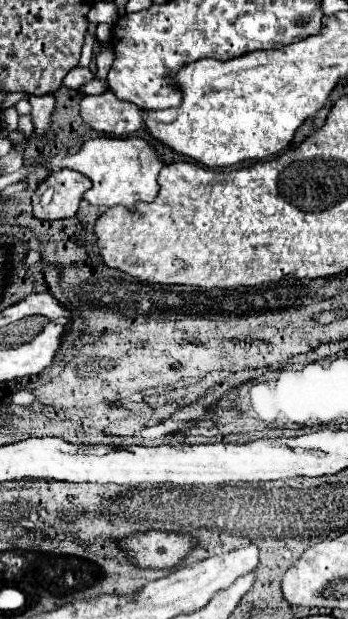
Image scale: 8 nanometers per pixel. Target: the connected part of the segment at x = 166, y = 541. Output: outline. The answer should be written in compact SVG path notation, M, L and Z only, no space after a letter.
M148 531L140 535L128 535L120 541L120 547L128 551L138 567L174 567L194 547L196 539L190 535Z

